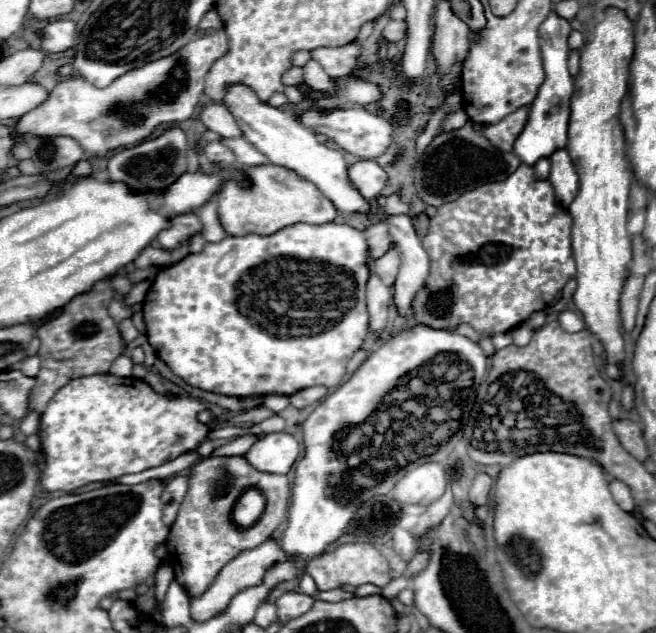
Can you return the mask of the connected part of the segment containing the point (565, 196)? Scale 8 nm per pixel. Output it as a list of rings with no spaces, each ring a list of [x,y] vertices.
[[[566,148],[556,150],[550,156],[552,168],[550,168],[550,176],[548,180],[554,186],[556,198],[560,200],[560,204],[564,204],[564,208],[570,206],[570,202],[574,200],[576,192],[578,192],[578,172],[576,172],[576,164],[570,158]]]

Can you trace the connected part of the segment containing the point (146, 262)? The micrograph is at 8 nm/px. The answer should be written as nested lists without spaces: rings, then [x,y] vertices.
[[[146,246],[146,248],[138,254],[138,258],[134,260],[134,266],[136,266],[136,268],[168,266],[168,264],[172,264],[172,262],[170,262],[170,252],[158,250],[158,248],[150,248],[150,246]]]

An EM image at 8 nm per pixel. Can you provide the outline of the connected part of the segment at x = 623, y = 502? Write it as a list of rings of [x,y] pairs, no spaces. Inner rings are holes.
[[[610,480],[610,492],[614,494],[614,500],[616,500],[616,504],[620,504],[622,510],[630,512],[630,510],[634,508],[632,492],[630,492],[630,488],[628,488],[624,482],[620,482],[620,480]]]

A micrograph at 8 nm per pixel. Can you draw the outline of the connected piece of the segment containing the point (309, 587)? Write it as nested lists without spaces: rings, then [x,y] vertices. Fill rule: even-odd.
[[[304,574],[304,576],[302,576],[302,580],[300,580],[300,582],[298,582],[298,586],[294,588],[294,592],[304,592],[304,594],[308,594],[308,596],[318,594],[316,584],[314,584],[314,580],[312,580],[308,574]]]

